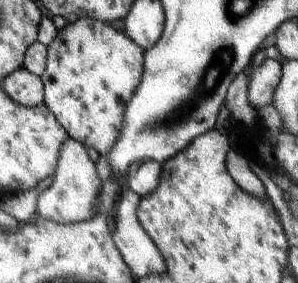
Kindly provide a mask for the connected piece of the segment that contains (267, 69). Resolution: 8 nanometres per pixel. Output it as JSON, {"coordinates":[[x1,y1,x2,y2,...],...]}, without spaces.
{"coordinates":[[264,59,259,67,248,70,249,87,247,99,254,110,270,104,282,76,281,64,273,59]]}

